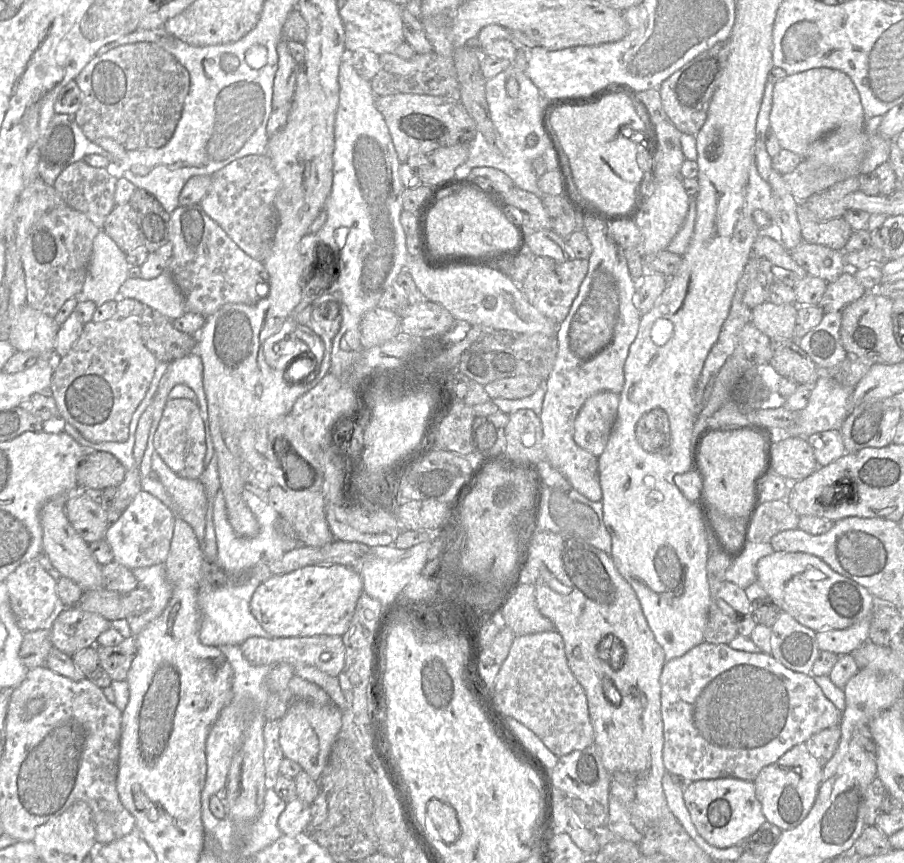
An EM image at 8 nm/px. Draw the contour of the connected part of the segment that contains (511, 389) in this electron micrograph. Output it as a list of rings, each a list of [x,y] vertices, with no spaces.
[[[515,376],[492,381],[484,386],[492,400],[504,398],[510,400],[522,399],[533,394],[543,381],[538,377]]]

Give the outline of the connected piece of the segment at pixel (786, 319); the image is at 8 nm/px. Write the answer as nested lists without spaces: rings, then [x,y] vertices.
[[[766,301],[752,308],[751,322],[770,339],[794,339],[797,304],[776,305]]]

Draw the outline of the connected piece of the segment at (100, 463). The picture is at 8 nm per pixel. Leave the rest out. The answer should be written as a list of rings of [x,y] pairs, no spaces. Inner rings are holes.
[[[94,451],[86,454],[77,466],[77,488],[105,489],[117,487],[125,478],[126,469],[111,453]]]

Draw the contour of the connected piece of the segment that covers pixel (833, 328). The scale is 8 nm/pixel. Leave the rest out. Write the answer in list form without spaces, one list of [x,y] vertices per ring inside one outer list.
[[[824,313],[820,323],[813,327],[798,344],[822,370],[829,370],[845,362],[849,357],[840,339],[842,313]]]

